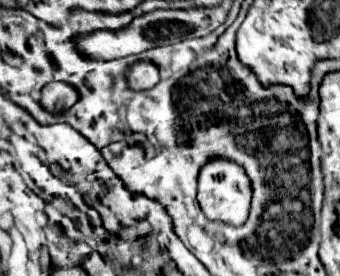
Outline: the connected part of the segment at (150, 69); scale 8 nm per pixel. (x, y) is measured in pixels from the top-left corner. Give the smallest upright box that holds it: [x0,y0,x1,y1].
[127,60,161,90]

